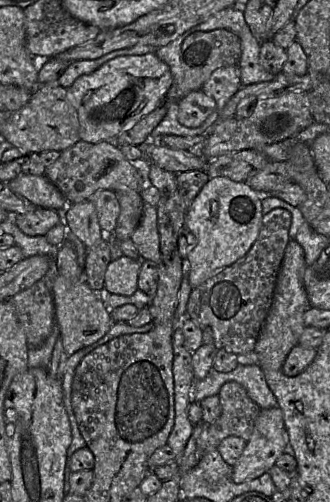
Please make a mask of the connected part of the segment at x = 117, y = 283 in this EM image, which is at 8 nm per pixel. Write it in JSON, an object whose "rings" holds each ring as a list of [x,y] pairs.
{"rings":[[[121,256],[112,260],[105,273],[104,286],[108,292],[131,296],[138,289],[138,278],[141,270],[140,260]]]}

